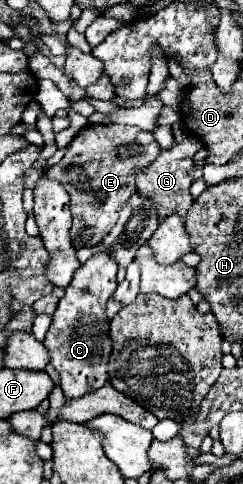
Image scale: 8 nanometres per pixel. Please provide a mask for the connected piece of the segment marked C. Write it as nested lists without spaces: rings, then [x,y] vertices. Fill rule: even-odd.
[[[98,253],[90,257],[86,263],[78,267],[68,285],[64,297],[60,299],[58,309],[52,315],[52,325],[46,333],[44,345],[50,351],[52,365],[60,373],[60,387],[68,399],[84,397],[86,393],[100,389],[108,383],[108,357],[112,353],[110,341],[110,321],[104,315],[106,303],[116,291],[116,261],[106,255]]]

